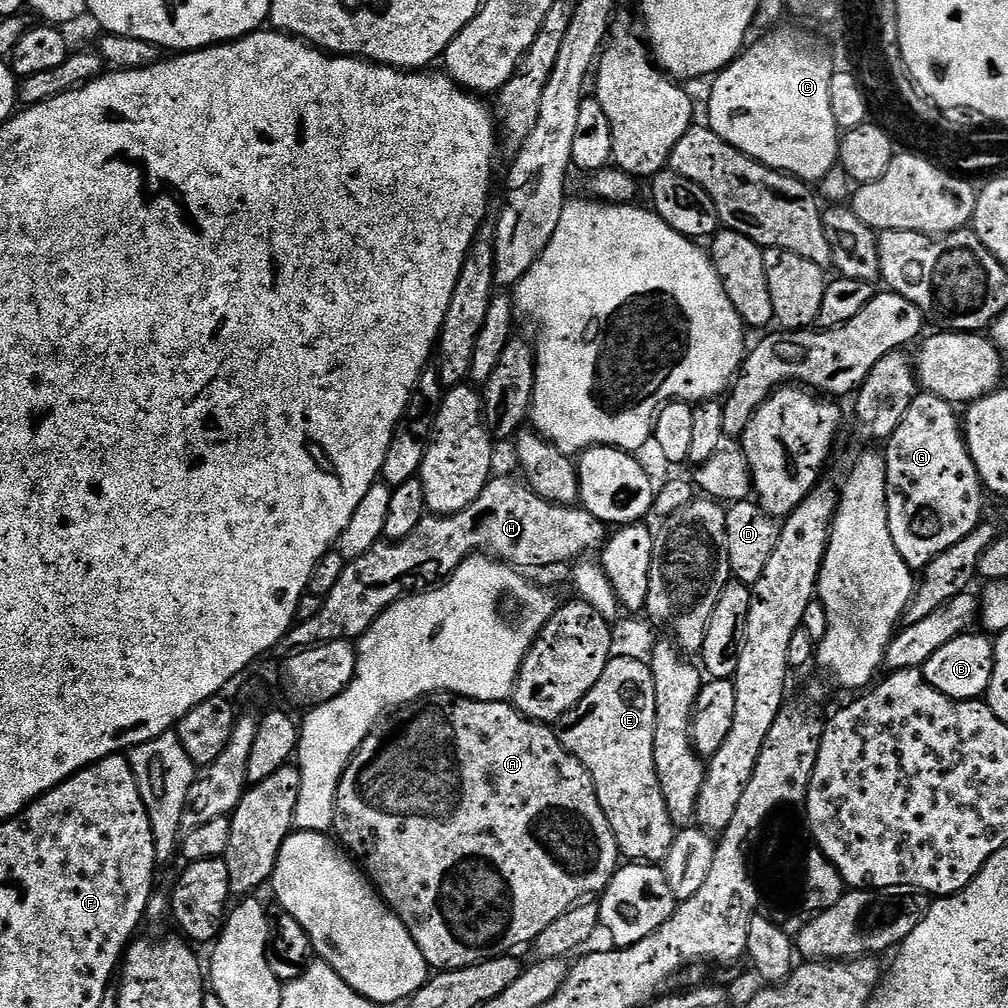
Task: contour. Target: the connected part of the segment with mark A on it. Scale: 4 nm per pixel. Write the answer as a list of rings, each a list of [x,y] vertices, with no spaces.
[[[433,692],[413,704],[405,704],[364,739],[340,779],[332,822],[335,839],[355,857],[368,879],[375,884],[380,897],[388,903],[406,930],[410,930],[418,950],[422,950],[432,970],[465,968],[483,960],[492,960],[495,956],[509,955],[516,950],[512,948],[520,948],[523,944],[531,945],[538,934],[542,934],[550,922],[562,918],[566,910],[585,898],[603,893],[622,860],[610,822],[606,822],[602,806],[598,806],[598,794],[590,774],[578,758],[564,749],[559,735],[549,725],[522,715],[511,703],[472,700],[469,696],[454,696],[450,692]]]

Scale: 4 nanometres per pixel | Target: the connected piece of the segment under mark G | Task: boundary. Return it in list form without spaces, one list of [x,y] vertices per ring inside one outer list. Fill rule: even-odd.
[[[921,391],[910,402],[910,410],[898,422],[898,430],[886,441],[882,455],[886,462],[886,494],[888,495],[888,521],[890,538],[898,546],[898,554],[913,570],[923,570],[938,554],[950,550],[966,534],[970,534],[982,522],[986,489],[980,483],[980,475],[968,453],[968,443],[964,441],[961,417],[950,402],[934,394]]]

